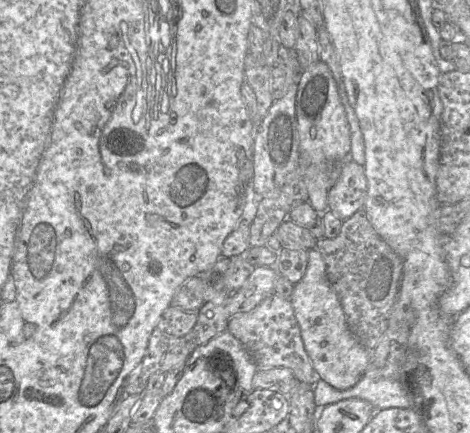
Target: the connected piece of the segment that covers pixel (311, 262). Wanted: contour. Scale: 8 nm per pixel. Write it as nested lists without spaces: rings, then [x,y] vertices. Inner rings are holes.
[[[311,249],[308,255],[305,275],[295,284],[291,296],[304,347],[321,380],[338,390],[350,389],[372,365],[372,352],[349,329],[338,295],[328,280],[321,253],[317,249]]]

